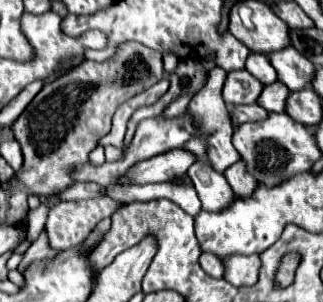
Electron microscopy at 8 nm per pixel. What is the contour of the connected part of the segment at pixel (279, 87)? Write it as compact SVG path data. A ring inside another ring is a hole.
M273 82L265 86L261 92L261 98L257 98L257 104L263 106L269 112L285 112L285 100L289 96L289 88L281 82Z

